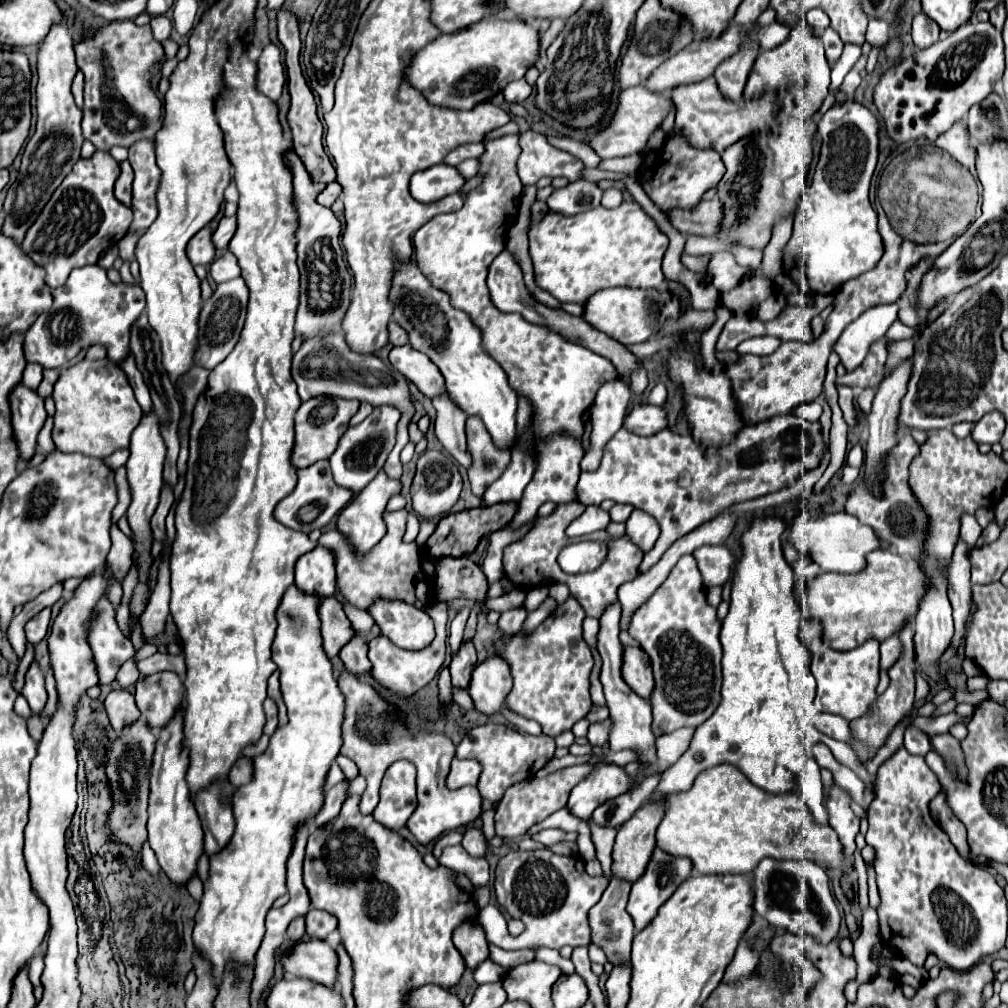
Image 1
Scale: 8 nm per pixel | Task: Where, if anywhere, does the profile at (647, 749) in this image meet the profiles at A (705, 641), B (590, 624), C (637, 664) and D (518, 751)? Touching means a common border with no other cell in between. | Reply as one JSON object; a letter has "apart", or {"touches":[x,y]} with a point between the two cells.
{"A":{"touches":[651,720]},"B":{"touches":[597,633]},"C":{"touches":[626,681]},"D":"apart"}

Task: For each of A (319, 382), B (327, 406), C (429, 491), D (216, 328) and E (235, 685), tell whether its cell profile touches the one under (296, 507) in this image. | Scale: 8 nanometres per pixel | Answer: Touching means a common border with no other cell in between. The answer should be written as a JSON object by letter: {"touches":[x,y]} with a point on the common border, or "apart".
{"A":"apart","B":{"touches":[312,463]},"C":"apart","D":"apart","E":{"touches":[283,499]}}

